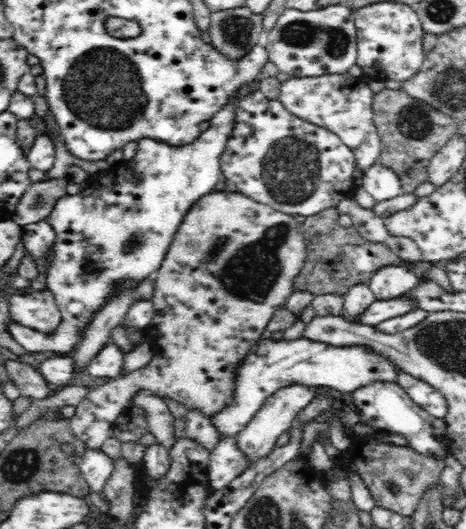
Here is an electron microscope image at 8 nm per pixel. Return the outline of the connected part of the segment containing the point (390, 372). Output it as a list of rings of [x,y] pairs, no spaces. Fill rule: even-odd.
[[[304,337],[295,341],[273,341],[260,339],[251,351],[240,361],[234,373],[235,399],[225,406],[210,422],[220,432],[220,441],[211,451],[209,461],[209,482],[213,490],[224,489],[252,463],[236,445],[236,434],[258,413],[275,391],[290,385],[305,385],[317,389],[331,387],[347,396],[348,393],[372,383],[372,381],[397,381],[398,367],[394,362],[378,355],[364,345],[335,347],[320,341],[309,341]]]

